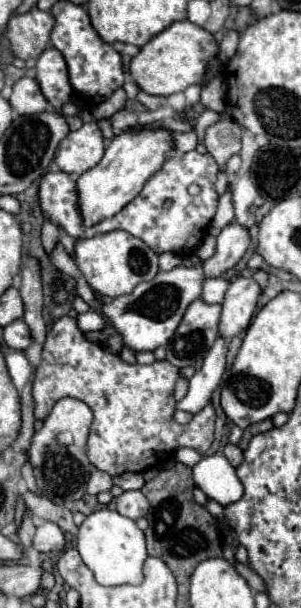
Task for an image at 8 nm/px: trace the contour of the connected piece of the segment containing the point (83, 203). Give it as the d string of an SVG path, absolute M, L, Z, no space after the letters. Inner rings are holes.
M130 128L114 136L110 146L106 148L102 160L88 172L84 172L78 180L78 204L86 226L98 224L104 218L118 214L130 200L134 200L144 184L162 168L166 158L174 152L174 138L170 128Z

